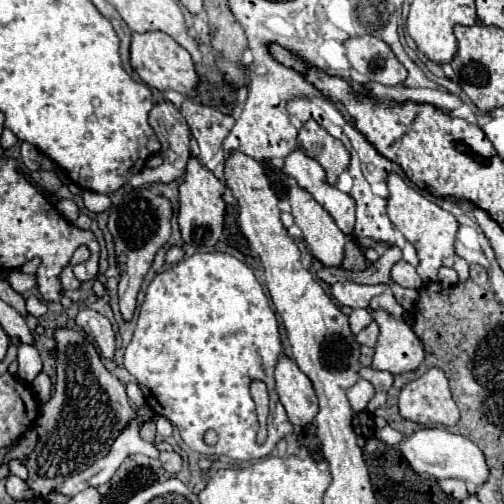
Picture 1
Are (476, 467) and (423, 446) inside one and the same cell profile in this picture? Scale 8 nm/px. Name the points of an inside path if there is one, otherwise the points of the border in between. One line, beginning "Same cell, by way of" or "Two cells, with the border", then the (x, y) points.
Same cell, by way of (452, 453)

